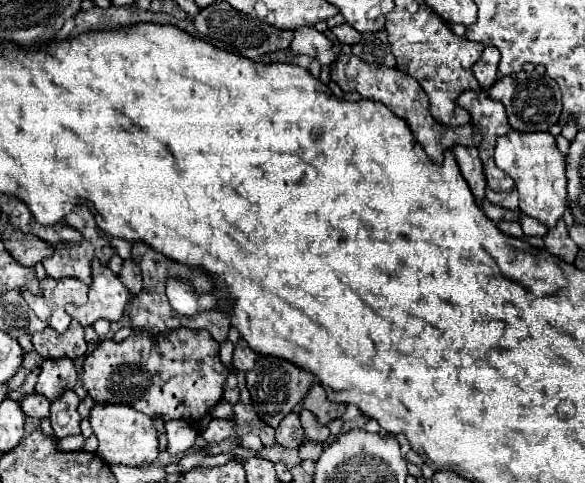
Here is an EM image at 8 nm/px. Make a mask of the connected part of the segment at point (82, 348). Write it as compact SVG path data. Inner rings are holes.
M71 321L65 333L57 333L55 329L43 329L33 333L31 337L35 351L45 359L69 357L77 359L87 351L87 343L83 339L83 325L79 321Z

